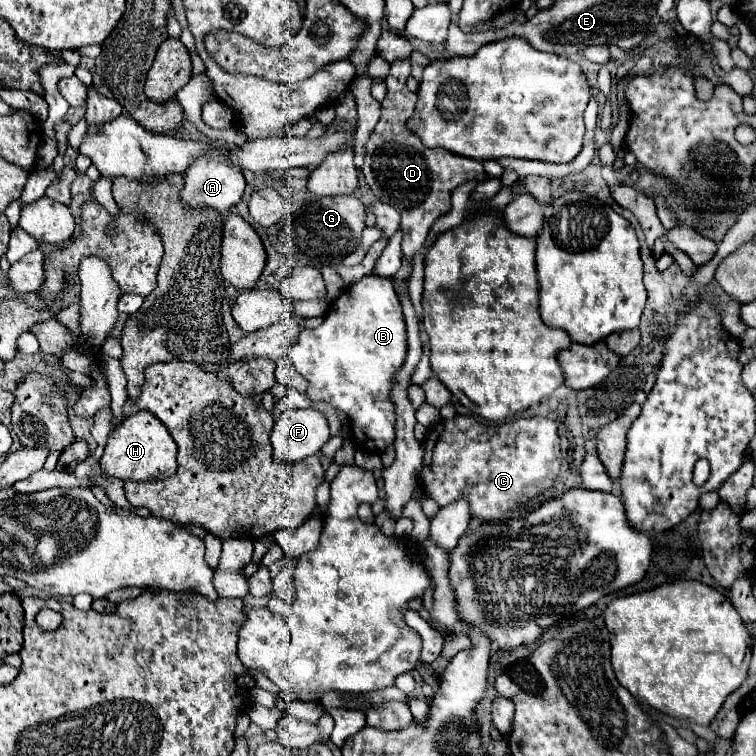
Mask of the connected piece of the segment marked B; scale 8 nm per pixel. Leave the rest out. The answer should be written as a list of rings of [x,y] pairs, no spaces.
[[[368,274],[340,294],[318,328],[300,332],[288,356],[310,382],[306,396],[342,408],[350,418],[356,446],[376,450],[394,442],[396,416],[388,400],[388,388],[392,388],[392,372],[404,362],[404,352],[404,316],[392,280]]]

